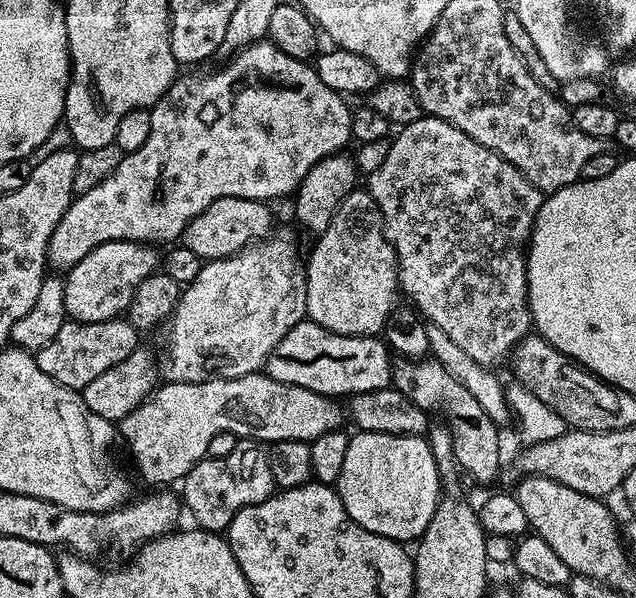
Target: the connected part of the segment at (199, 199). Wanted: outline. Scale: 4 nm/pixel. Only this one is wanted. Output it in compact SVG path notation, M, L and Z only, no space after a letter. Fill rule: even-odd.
M265 38L258 40L248 48L244 48L237 52L235 56L227 61L225 68L220 68L217 72L208 72L205 76L184 76L177 75L176 81L172 83L166 90L166 94L157 104L152 105L150 111L150 138L146 138L145 144L138 150L127 153L121 159L120 164L114 170L114 174L110 174L102 182L98 182L98 186L94 186L94 190L86 190L86 194L76 196L71 206L66 210L66 214L62 214L62 222L58 222L58 226L54 230L54 234L48 243L47 263L52 264L61 270L67 270L75 266L78 262L82 262L82 258L86 258L86 254L90 254L92 250L106 243L119 242L120 240L128 240L131 244L143 244L145 246L161 246L167 245L169 242L176 242L183 237L184 227L189 224L195 216L202 214L206 210L206 206L210 206L214 202L218 202L222 198L246 198L247 200L259 200L261 202L273 202L279 196L291 197L296 189L300 187L300 183L306 178L306 174L316 165L324 156L335 156L352 140L352 113L351 107L347 108L345 97L340 93L330 90L329 88L320 88L320 124L316 124L316 120L312 120L312 116L316 116L316 112L308 112L308 128L300 128L300 124L292 124L292 92L312 92L312 84L316 84L316 80L312 80L312 73L315 67L309 66L303 60L295 60L282 54L278 50L276 44Z

